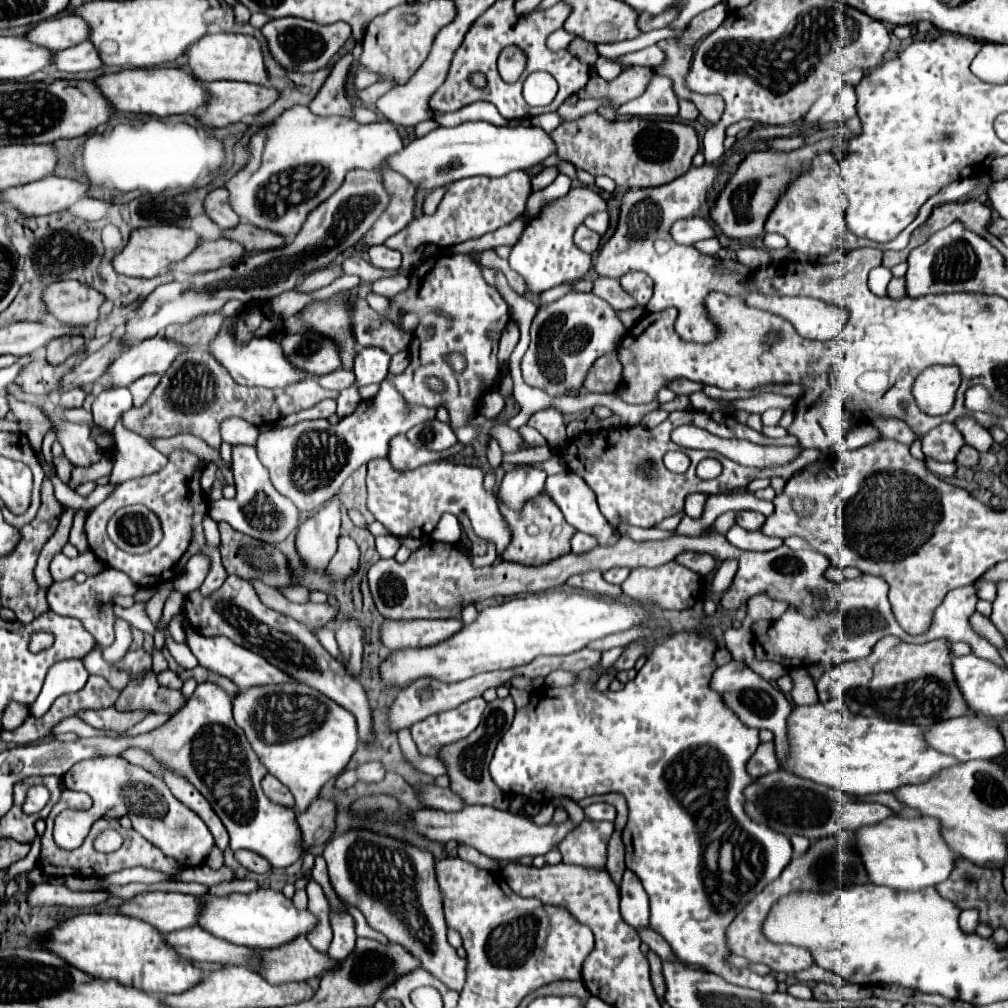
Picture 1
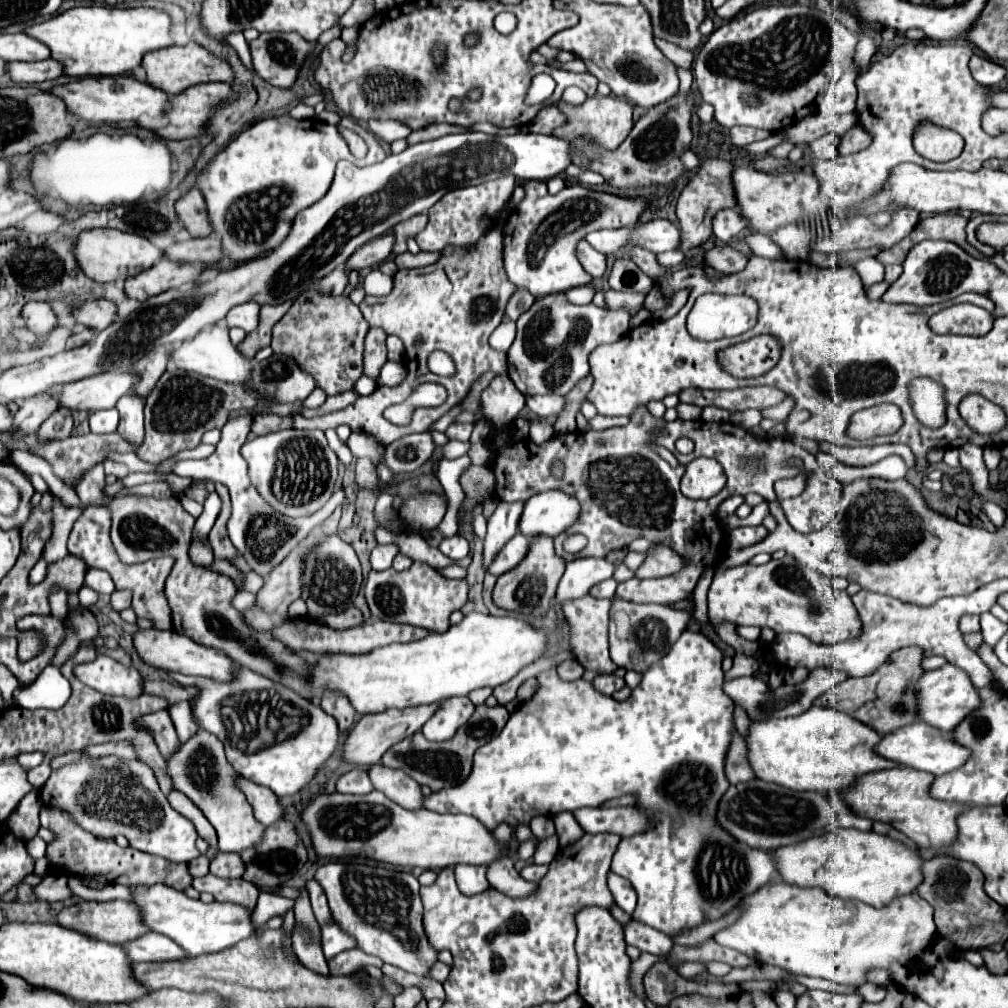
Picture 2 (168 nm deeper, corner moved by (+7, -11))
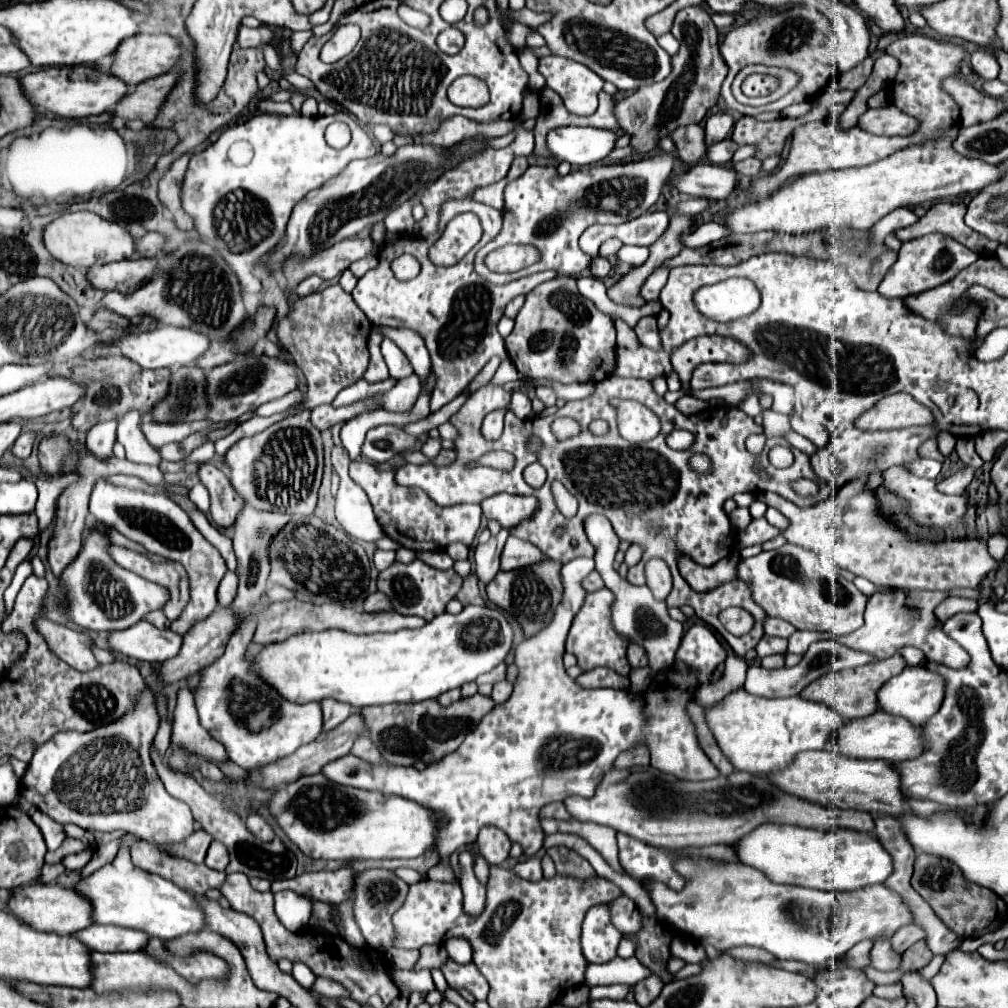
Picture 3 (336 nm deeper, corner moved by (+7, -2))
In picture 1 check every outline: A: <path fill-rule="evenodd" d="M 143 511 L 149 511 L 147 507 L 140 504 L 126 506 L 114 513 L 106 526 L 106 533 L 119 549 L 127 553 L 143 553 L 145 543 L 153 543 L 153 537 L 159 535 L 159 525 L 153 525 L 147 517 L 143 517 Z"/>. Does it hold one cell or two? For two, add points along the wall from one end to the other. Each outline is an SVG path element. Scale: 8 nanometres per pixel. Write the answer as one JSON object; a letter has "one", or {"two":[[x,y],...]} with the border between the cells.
{"A":"one"}

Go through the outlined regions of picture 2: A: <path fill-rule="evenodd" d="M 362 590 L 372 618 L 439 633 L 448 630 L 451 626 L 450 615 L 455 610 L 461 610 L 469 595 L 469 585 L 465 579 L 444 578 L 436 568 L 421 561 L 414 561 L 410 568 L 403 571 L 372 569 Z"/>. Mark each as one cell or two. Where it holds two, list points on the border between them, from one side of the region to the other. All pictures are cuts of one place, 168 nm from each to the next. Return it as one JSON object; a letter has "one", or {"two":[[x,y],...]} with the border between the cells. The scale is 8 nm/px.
{"A":"one"}

